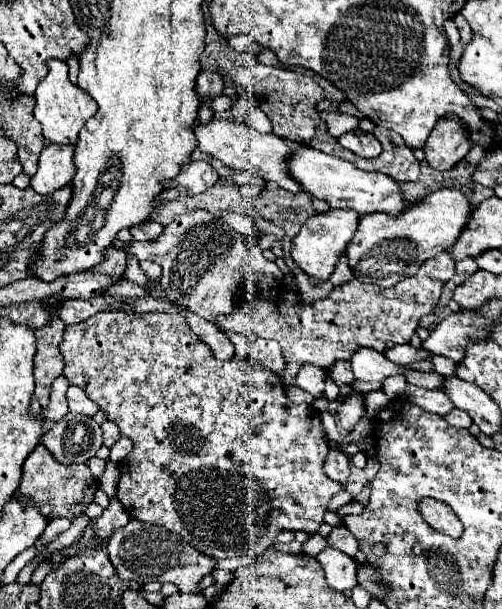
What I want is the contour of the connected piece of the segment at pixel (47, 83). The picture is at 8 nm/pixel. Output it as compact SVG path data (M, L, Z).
M48 59L48 75L36 87L34 99L36 99L34 117L36 121L40 121L44 137L52 143L76 143L78 131L84 127L86 119L90 119L98 109L94 99L68 79L68 65L62 59Z

